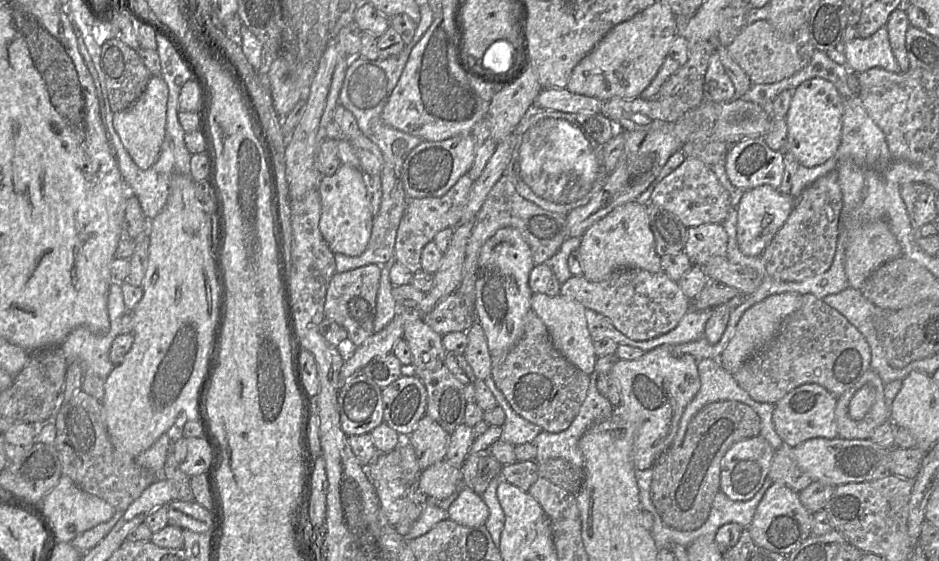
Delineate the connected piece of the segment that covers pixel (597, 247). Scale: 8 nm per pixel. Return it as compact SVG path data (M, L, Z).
M636 200L617 206L592 224L581 236L578 251L583 276L592 282L601 282L618 269L638 268L651 273L662 271L649 224L647 204Z

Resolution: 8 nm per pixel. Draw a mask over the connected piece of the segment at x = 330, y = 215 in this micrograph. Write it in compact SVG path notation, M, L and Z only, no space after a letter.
M341 163L333 175L321 177L318 192L321 204L319 229L331 251L348 256L361 255L368 245L373 226L373 215L367 199L364 172Z

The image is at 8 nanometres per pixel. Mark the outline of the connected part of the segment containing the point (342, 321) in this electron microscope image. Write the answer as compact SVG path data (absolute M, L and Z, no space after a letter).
M368 264L346 272L336 272L327 288L324 305L325 317L346 329L347 338L354 347L361 345L374 333L373 324L380 275L381 267L379 265Z

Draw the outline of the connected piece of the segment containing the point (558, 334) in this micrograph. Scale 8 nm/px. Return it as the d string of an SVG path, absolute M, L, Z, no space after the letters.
M543 293L532 294L531 309L543 321L551 336L554 347L574 366L590 376L595 370L596 354L594 342L588 330L586 308L577 301Z

